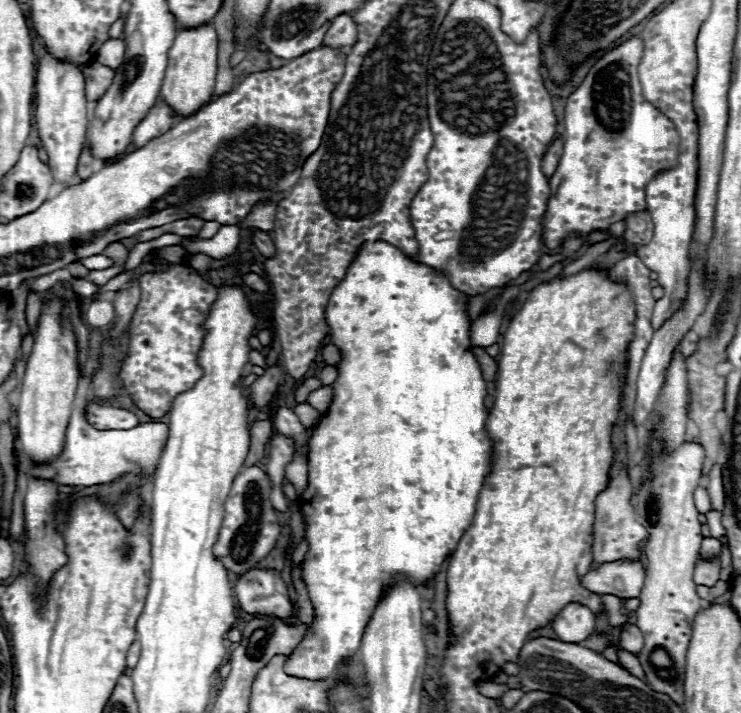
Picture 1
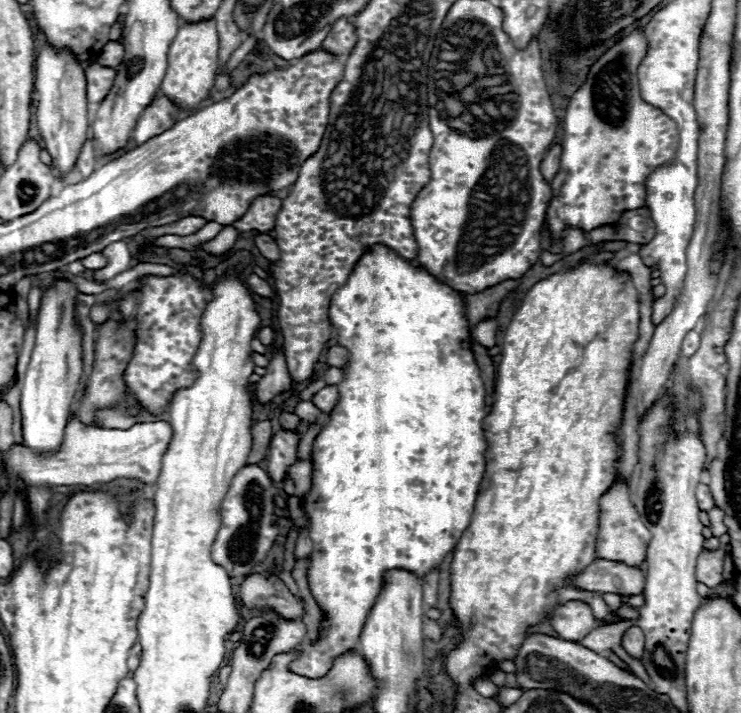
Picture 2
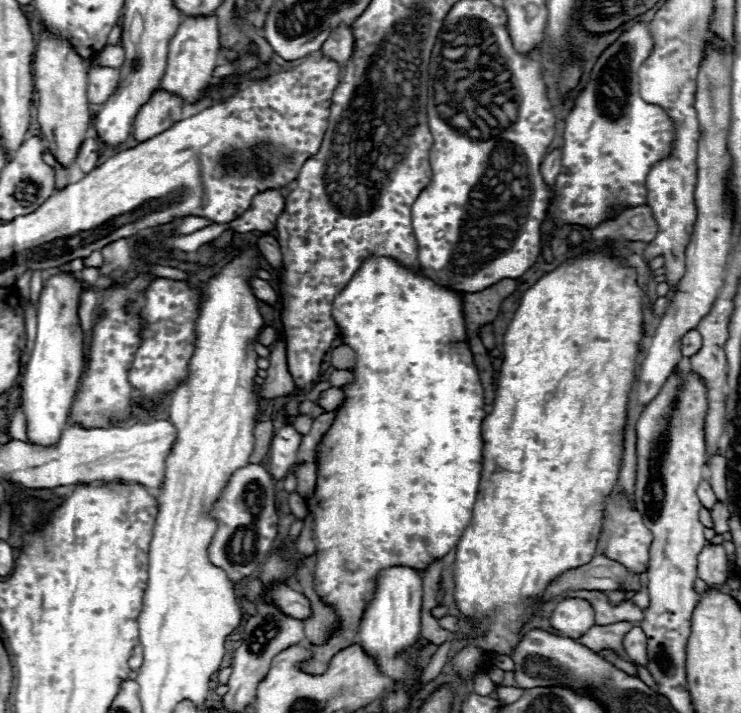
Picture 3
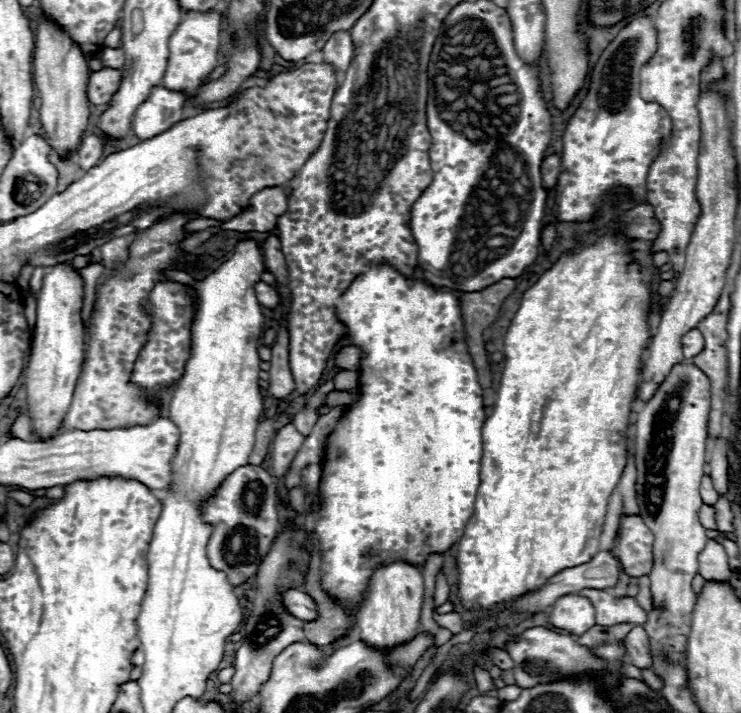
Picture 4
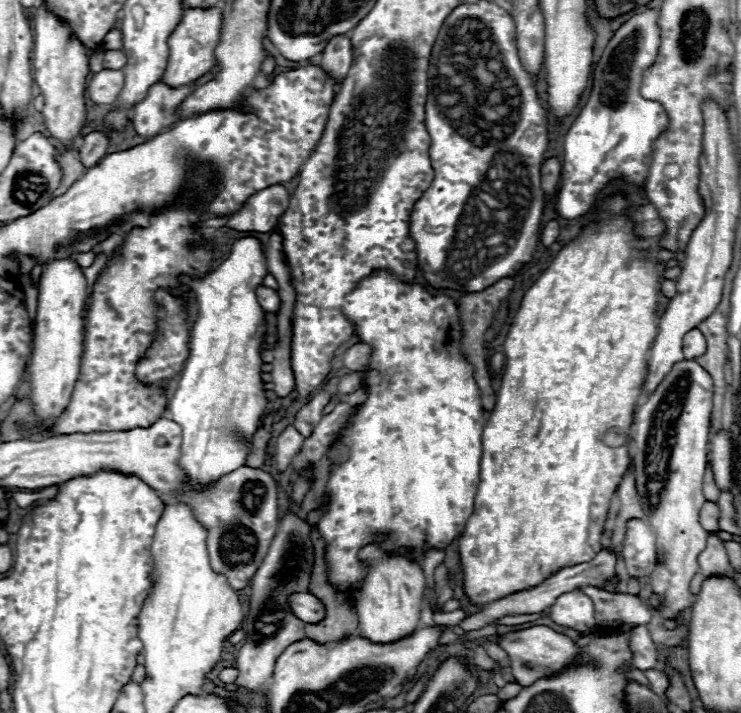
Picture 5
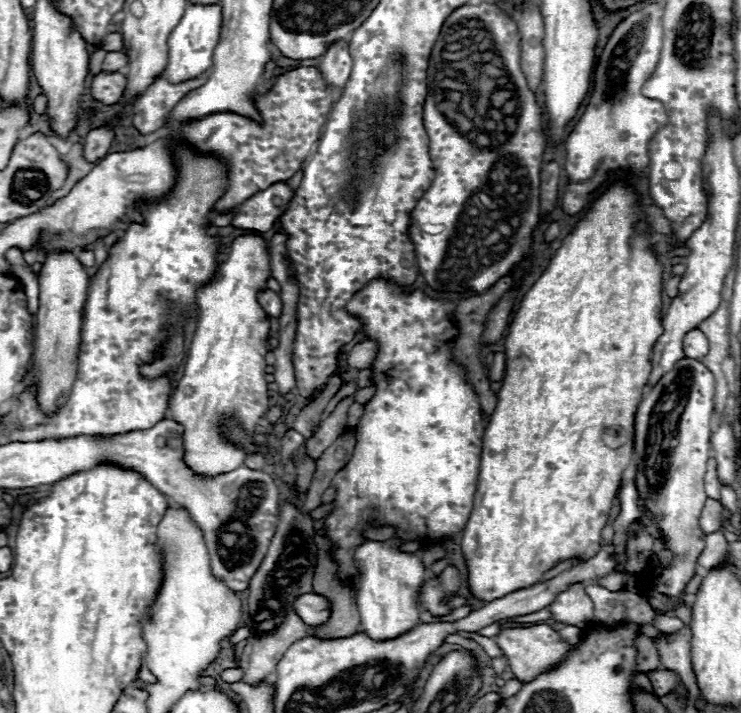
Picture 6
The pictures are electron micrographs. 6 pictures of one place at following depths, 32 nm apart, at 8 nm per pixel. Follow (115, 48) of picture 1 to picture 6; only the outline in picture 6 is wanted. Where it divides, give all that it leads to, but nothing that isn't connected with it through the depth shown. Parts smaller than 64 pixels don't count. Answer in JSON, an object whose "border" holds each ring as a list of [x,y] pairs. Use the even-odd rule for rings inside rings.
{"border":[[[108,52],[102,62],[102,72],[120,72],[128,64],[126,54],[122,52]]]}

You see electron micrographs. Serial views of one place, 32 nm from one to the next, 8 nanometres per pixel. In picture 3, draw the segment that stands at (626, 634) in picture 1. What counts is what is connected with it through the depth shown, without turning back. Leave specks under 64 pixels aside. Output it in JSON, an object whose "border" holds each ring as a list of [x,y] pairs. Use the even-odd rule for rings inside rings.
{"border":[[[640,626],[632,628],[626,636],[624,636],[624,650],[628,654],[628,658],[634,662],[634,664],[640,664],[640,666],[646,666],[648,664],[648,650],[646,650],[646,634],[642,632]]]}

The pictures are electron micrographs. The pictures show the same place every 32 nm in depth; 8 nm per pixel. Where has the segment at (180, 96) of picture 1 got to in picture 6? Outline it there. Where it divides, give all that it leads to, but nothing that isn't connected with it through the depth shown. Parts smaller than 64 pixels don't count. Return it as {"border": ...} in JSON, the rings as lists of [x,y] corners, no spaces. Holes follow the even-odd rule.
{"border":[[[188,4],[182,20],[176,24],[168,38],[168,66],[164,70],[166,78],[174,84],[198,78],[212,66],[212,52],[220,40],[222,30],[222,6],[220,4]]]}

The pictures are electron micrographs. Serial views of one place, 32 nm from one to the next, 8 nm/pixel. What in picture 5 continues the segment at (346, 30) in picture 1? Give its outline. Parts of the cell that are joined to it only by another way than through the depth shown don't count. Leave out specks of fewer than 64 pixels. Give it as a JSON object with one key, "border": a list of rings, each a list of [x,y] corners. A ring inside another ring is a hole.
{"border":[[[336,36],[328,42],[328,46],[324,48],[322,54],[322,62],[320,66],[328,72],[328,76],[336,82],[336,86],[340,86],[352,66],[352,48],[350,48],[350,40],[346,36]]]}

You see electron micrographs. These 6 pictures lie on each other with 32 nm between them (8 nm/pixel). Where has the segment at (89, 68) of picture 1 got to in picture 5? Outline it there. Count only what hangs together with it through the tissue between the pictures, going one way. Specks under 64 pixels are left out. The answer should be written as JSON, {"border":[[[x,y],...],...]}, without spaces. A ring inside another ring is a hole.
{"border":[[[102,70],[90,78],[88,94],[96,104],[114,104],[122,90],[124,74],[120,70]]]}

